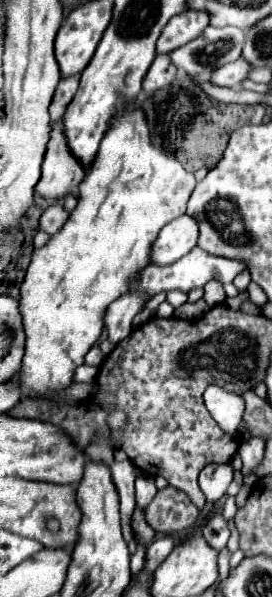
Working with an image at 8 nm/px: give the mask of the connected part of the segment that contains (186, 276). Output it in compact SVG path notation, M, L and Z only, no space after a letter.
M195 247L189 255L185 255L183 259L179 259L179 261L175 261L171 265L149 265L147 269L143 269L141 281L131 285L131 291L145 291L149 295L157 295L161 291L179 289L179 291L189 293L195 287L203 287L211 279L217 279L221 283L231 283L235 279L235 275L241 273L243 269L247 269L247 267L243 263L239 263L239 261L229 261L225 257L213 257L213 255L205 253L203 249Z

